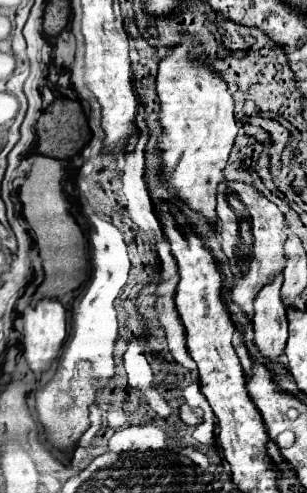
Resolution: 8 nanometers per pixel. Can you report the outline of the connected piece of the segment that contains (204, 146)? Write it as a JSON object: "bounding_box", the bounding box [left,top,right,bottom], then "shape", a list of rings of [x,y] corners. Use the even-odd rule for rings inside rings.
{"bounding_box":[157,34,237,226],"shape":[[[191,34],[181,36],[183,44],[171,48],[159,64],[157,96],[161,100],[159,126],[163,130],[157,140],[161,154],[159,168],[161,176],[171,178],[175,200],[201,214],[211,226],[217,226],[217,186],[225,180],[223,170],[237,136],[233,96],[219,74],[191,62],[191,52],[197,48],[191,44],[191,38]]]}

